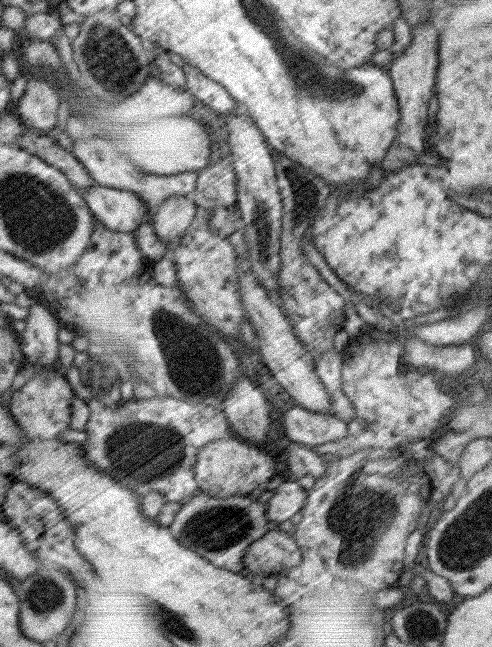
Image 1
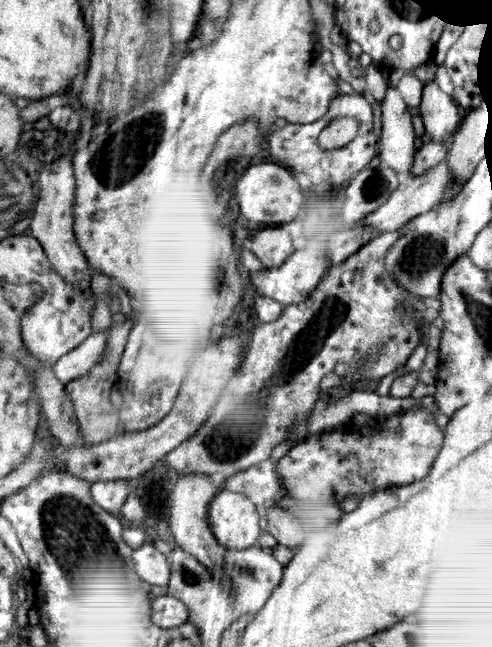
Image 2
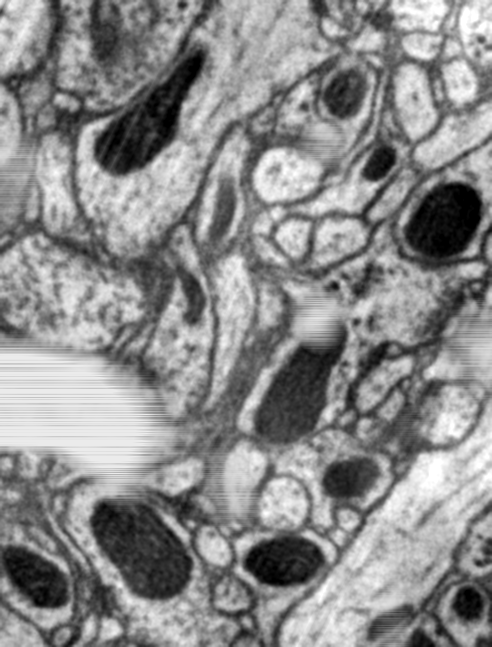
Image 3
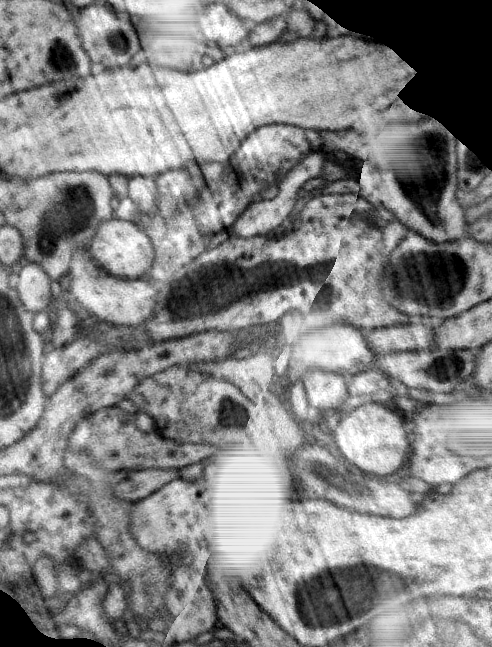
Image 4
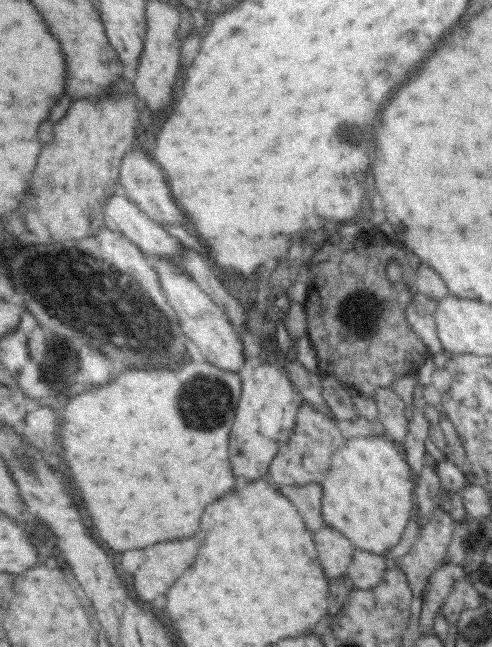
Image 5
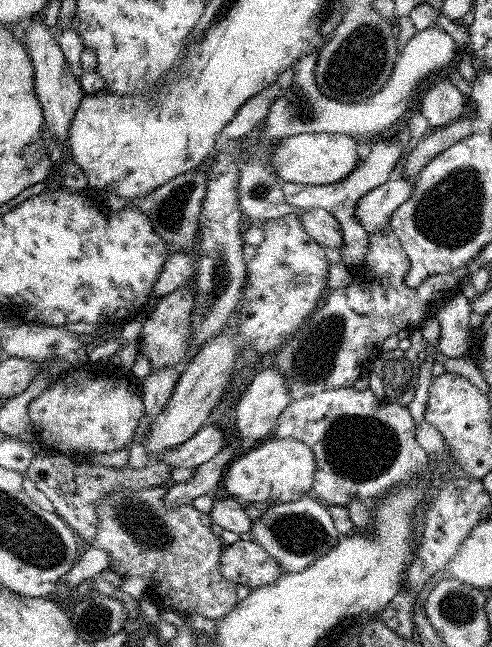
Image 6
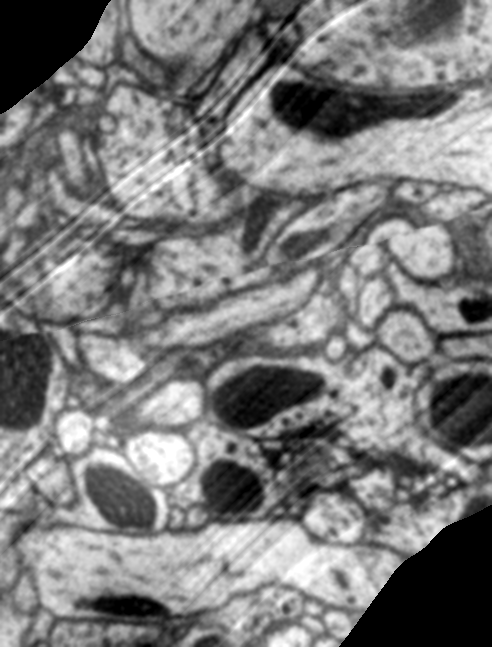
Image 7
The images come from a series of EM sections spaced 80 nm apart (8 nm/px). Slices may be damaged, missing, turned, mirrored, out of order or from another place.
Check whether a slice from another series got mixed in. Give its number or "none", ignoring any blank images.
5

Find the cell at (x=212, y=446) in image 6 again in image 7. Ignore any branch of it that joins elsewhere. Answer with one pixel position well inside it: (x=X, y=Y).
(x=115, y=360)

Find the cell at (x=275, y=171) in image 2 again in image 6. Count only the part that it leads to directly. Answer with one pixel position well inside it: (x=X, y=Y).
(x=306, y=159)

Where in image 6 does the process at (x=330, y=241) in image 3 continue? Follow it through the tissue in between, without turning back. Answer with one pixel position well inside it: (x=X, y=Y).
(x=373, y=213)

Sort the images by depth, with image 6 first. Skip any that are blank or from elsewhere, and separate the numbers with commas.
6, 1, 7, 3, 4, 2

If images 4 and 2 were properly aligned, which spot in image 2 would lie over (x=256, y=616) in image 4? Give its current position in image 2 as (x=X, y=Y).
(x=62, y=203)

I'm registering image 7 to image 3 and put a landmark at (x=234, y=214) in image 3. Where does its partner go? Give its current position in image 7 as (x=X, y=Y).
(x=335, y=241)

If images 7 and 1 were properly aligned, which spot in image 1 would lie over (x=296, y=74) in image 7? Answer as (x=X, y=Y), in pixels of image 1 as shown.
(x=356, y=69)

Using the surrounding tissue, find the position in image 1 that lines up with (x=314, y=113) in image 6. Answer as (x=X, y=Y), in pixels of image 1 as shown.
(x=156, y=98)

